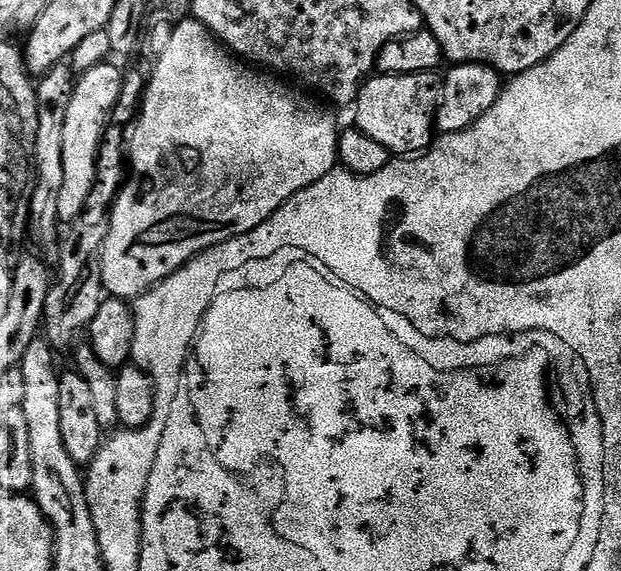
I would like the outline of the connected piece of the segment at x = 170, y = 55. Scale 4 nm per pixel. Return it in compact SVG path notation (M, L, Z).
M188 17L177 24L162 45L164 45L163 52L155 63L155 72L149 75L149 82L145 87L143 105L135 116L127 136L129 174L111 207L109 237L105 241L103 250L103 290L108 296L128 301L138 299L152 287L165 281L174 271L184 267L194 255L200 255L202 251L208 251L218 243L224 243L233 237L257 229L257 225L269 221L269 217L273 217L273 213L277 213L281 205L285 205L294 195L301 193L301 189L321 181L321 177L336 170L339 163L341 126L339 127L338 121L335 120L334 113L319 107L317 100L310 99L309 96L302 95L291 87L286 87L279 80L282 78L264 73L236 57L212 35L208 27L201 25L194 17Z

